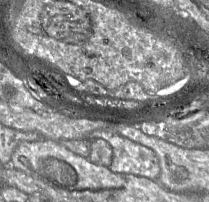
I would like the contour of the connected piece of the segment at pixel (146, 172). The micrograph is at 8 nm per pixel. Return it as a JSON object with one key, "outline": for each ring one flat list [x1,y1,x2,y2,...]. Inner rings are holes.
{"outline":[[113,129,94,130,88,140,104,139,113,148,113,160,108,167,114,173,132,174,159,181,161,169,155,152,121,136]]}

